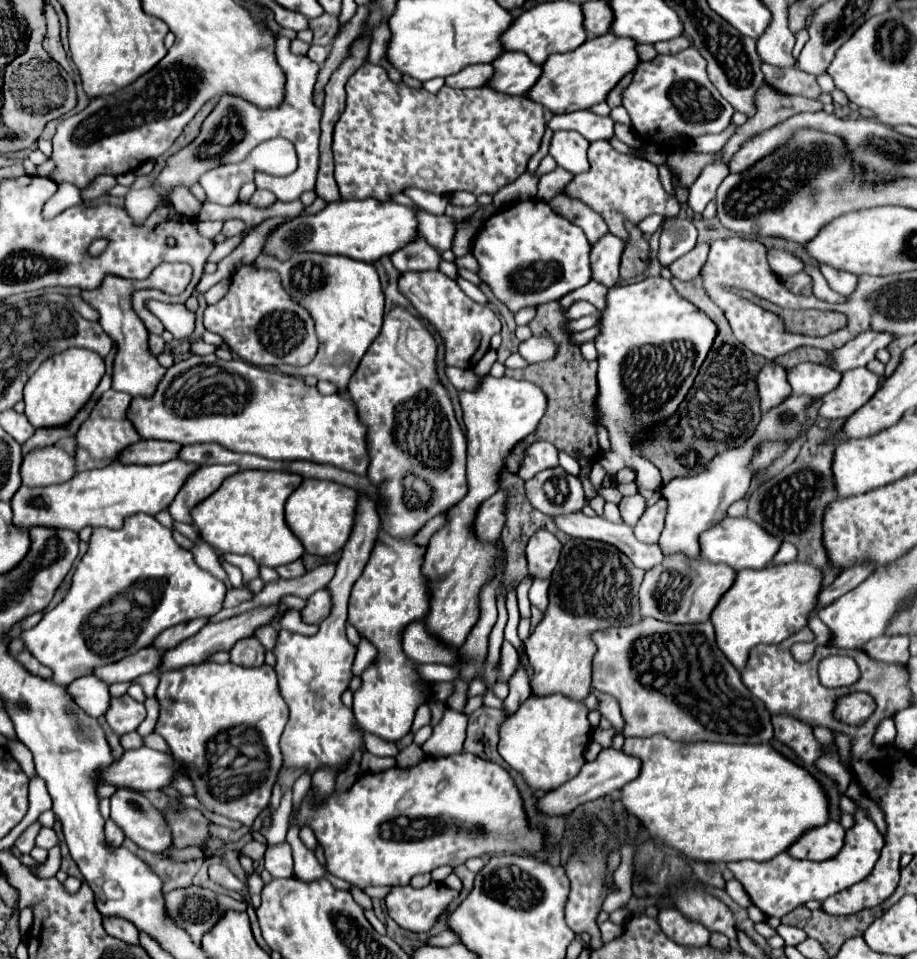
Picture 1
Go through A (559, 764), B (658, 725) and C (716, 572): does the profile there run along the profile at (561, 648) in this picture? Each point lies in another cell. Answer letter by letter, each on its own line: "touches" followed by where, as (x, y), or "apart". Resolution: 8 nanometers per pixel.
A: touches (558, 693)
B: touches (595, 645)
C: touches (638, 596)

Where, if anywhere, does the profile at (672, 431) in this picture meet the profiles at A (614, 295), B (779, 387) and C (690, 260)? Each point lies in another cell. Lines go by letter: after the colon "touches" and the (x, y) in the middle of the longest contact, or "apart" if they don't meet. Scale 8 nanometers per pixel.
A: touches (706, 354)
B: touches (757, 375)
C: touches (685, 281)

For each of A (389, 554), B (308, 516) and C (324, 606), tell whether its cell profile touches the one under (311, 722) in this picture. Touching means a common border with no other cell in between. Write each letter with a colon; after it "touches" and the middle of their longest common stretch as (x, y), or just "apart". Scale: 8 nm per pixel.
A: touches (360, 576)
B: touches (353, 520)
C: touches (331, 607)

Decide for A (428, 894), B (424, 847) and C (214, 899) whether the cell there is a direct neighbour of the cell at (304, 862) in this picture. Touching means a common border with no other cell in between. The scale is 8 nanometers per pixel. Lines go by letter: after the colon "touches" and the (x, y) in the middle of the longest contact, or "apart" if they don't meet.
A: apart
B: touches (337, 877)
C: apart

